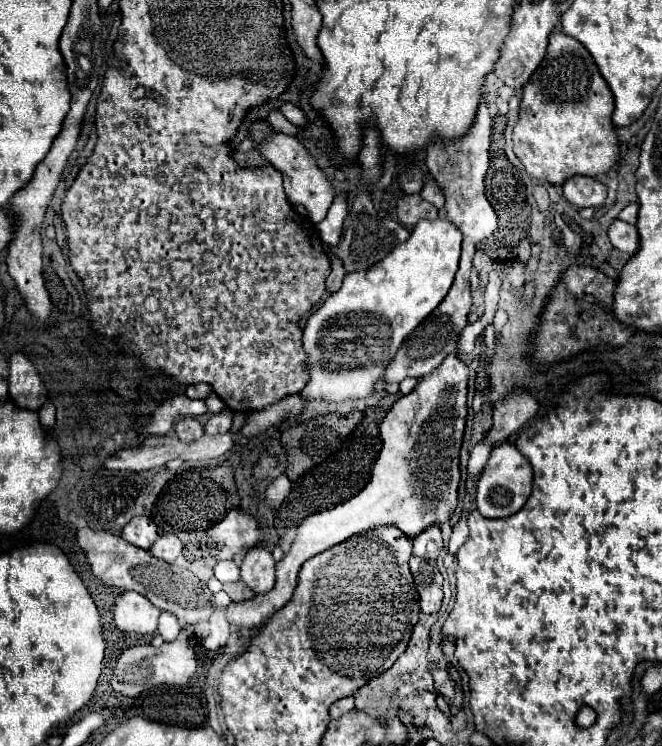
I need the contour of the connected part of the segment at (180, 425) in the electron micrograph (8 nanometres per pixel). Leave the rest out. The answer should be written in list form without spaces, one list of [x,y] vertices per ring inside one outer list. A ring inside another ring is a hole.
[[[185,417],[185,419],[177,421],[175,433],[181,441],[195,441],[195,439],[203,437],[203,425],[195,417]]]

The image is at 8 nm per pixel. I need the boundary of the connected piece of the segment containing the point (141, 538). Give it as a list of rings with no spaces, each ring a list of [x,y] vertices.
[[[133,517],[121,531],[121,537],[127,543],[147,551],[157,541],[159,535],[157,535],[157,525],[149,517]]]

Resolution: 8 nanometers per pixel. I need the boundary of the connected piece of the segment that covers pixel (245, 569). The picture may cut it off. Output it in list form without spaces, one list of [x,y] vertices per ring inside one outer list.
[[[253,547],[247,551],[241,565],[241,579],[255,591],[267,593],[275,585],[275,559],[267,547]]]

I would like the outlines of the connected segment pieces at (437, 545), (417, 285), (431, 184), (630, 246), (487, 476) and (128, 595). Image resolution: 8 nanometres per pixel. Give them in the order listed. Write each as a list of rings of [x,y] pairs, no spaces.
[[[431,527],[425,529],[419,537],[413,539],[413,557],[421,557],[421,559],[437,559],[439,553],[443,549],[443,541],[441,541],[441,531],[439,527]]]
[[[423,219],[419,221],[409,239],[397,245],[383,261],[375,263],[367,271],[351,273],[343,279],[343,285],[337,293],[309,317],[303,331],[303,347],[309,357],[309,375],[311,381],[301,391],[307,399],[323,399],[329,403],[341,403],[345,399],[367,397],[375,383],[383,379],[383,369],[395,357],[403,339],[445,299],[451,289],[453,277],[457,273],[461,255],[461,231],[447,219]]]
[[[429,179],[429,181],[425,183],[425,187],[421,189],[421,195],[423,195],[429,203],[433,203],[437,209],[443,209],[443,203],[445,203],[443,191],[439,189],[439,185],[437,185],[433,179]]]
[[[617,219],[609,227],[609,239],[611,239],[613,247],[619,249],[619,251],[623,251],[623,253],[633,255],[639,249],[639,233],[637,233],[637,227],[635,225],[629,225],[625,221],[619,221]]]
[[[503,443],[491,451],[489,461],[485,463],[479,483],[477,483],[477,509],[483,517],[501,519],[517,513],[529,499],[533,485],[533,467],[527,457],[513,445]]]
[[[125,591],[115,603],[115,623],[121,631],[153,635],[157,631],[157,609],[147,597],[135,591]]]

